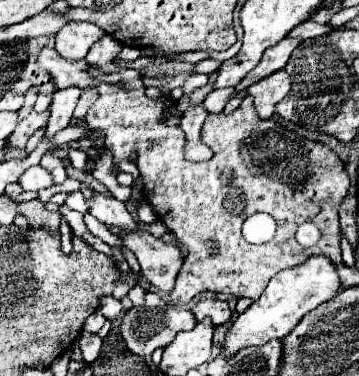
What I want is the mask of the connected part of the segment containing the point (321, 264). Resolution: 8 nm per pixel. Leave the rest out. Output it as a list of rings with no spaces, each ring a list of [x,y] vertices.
[[[312,255],[302,265],[296,265],[292,269],[284,269],[278,275],[274,275],[266,287],[266,291],[260,295],[258,301],[254,301],[244,313],[240,313],[234,321],[234,325],[228,329],[222,345],[226,349],[226,355],[238,353],[244,347],[250,345],[264,345],[270,339],[282,339],[296,327],[296,323],[318,305],[330,301],[340,293],[340,277],[336,271],[336,263],[328,255]]]

